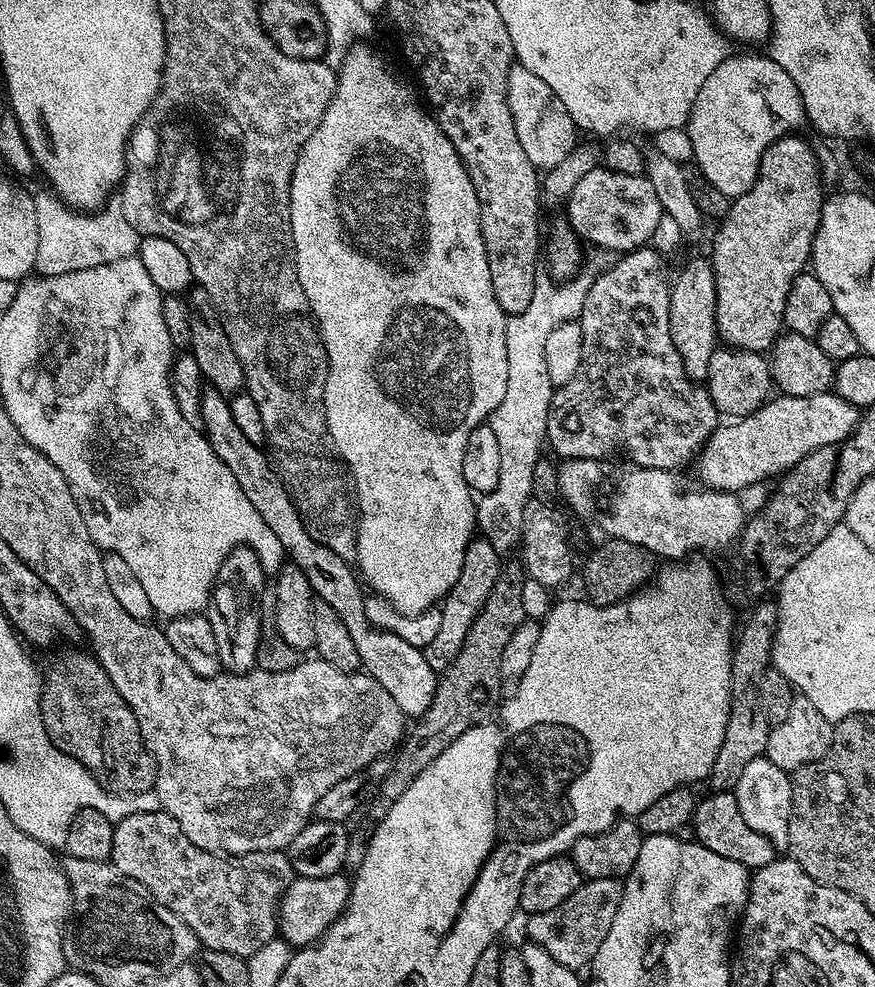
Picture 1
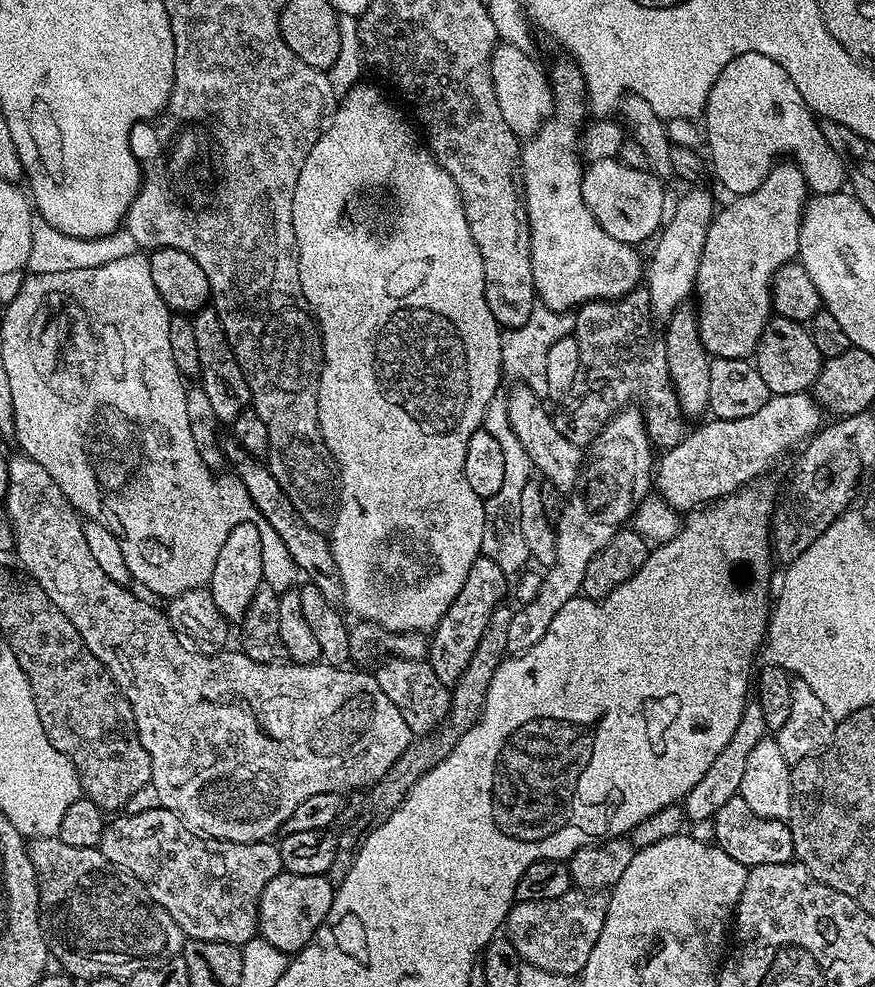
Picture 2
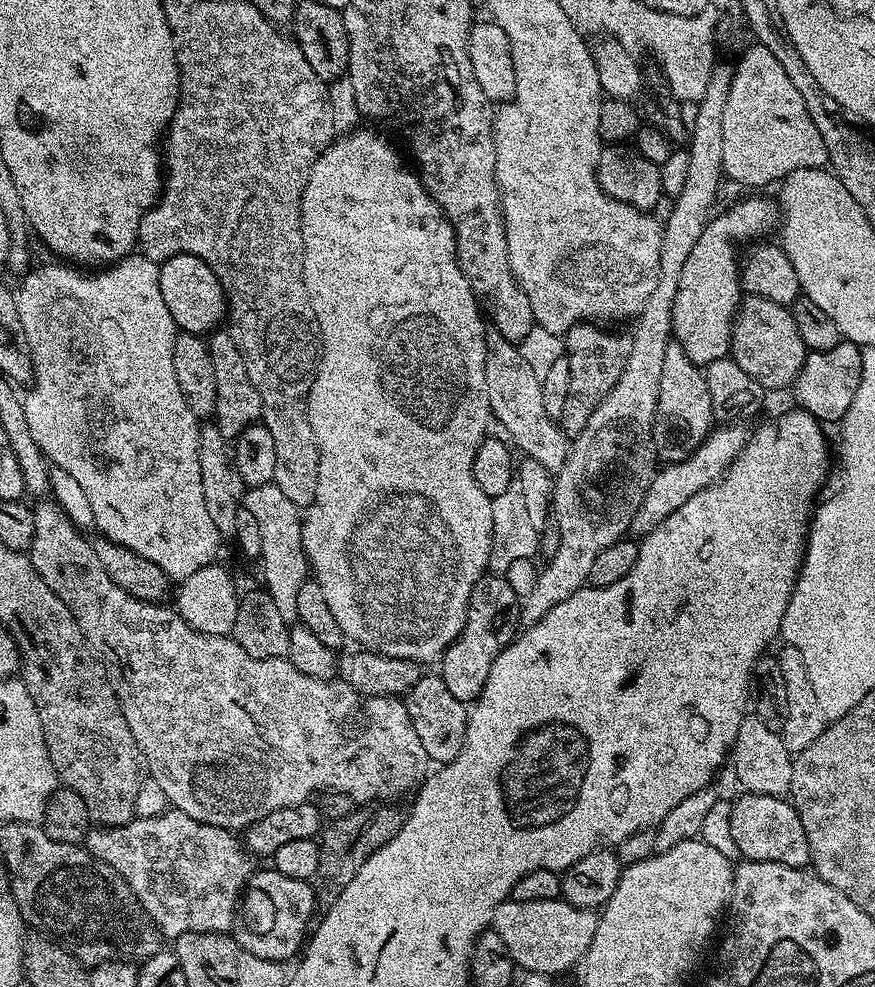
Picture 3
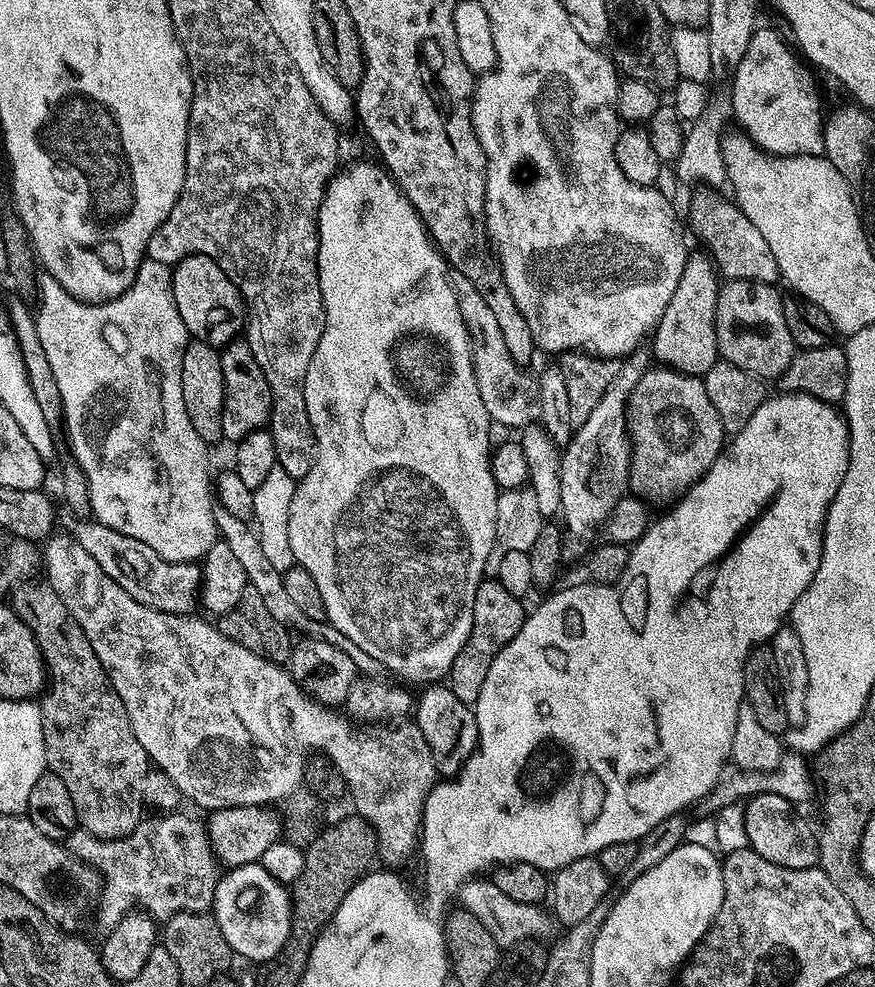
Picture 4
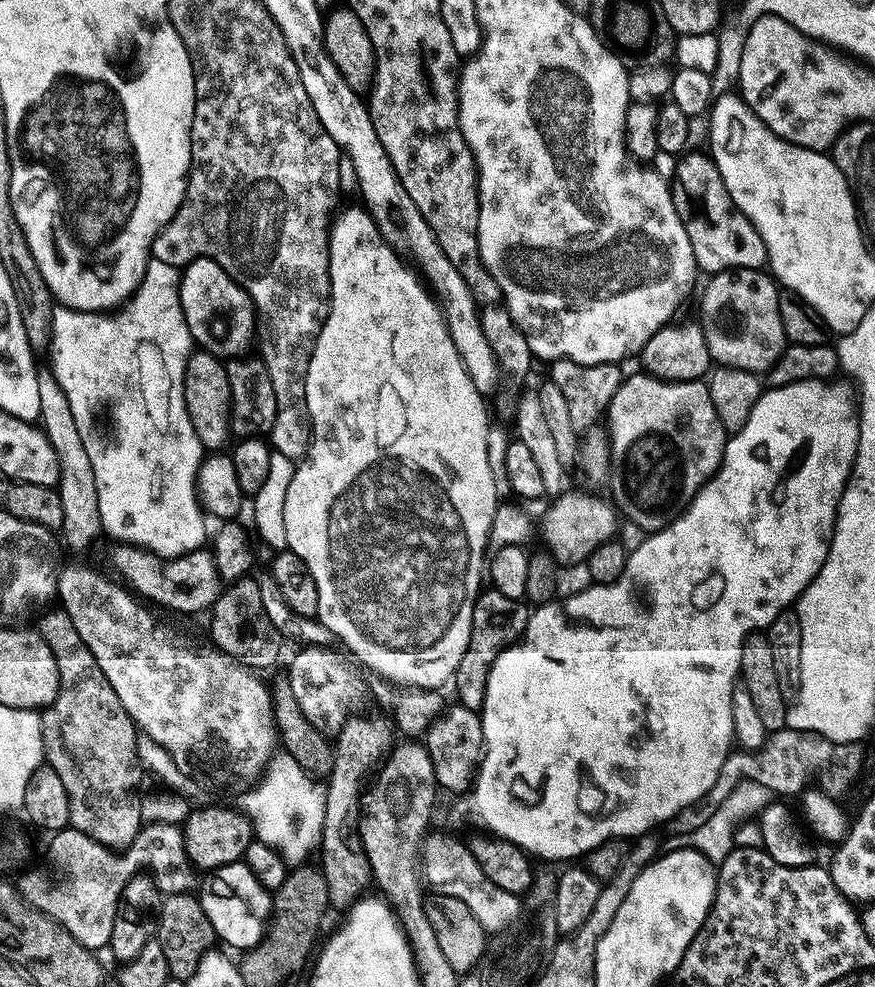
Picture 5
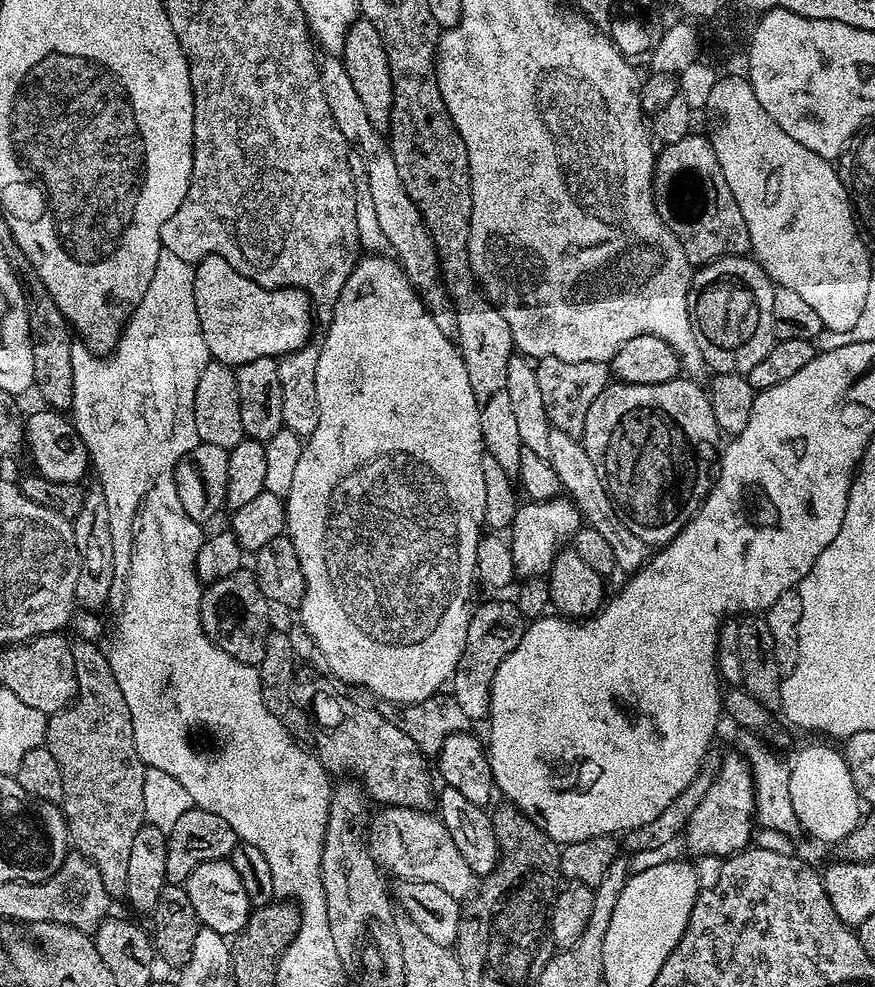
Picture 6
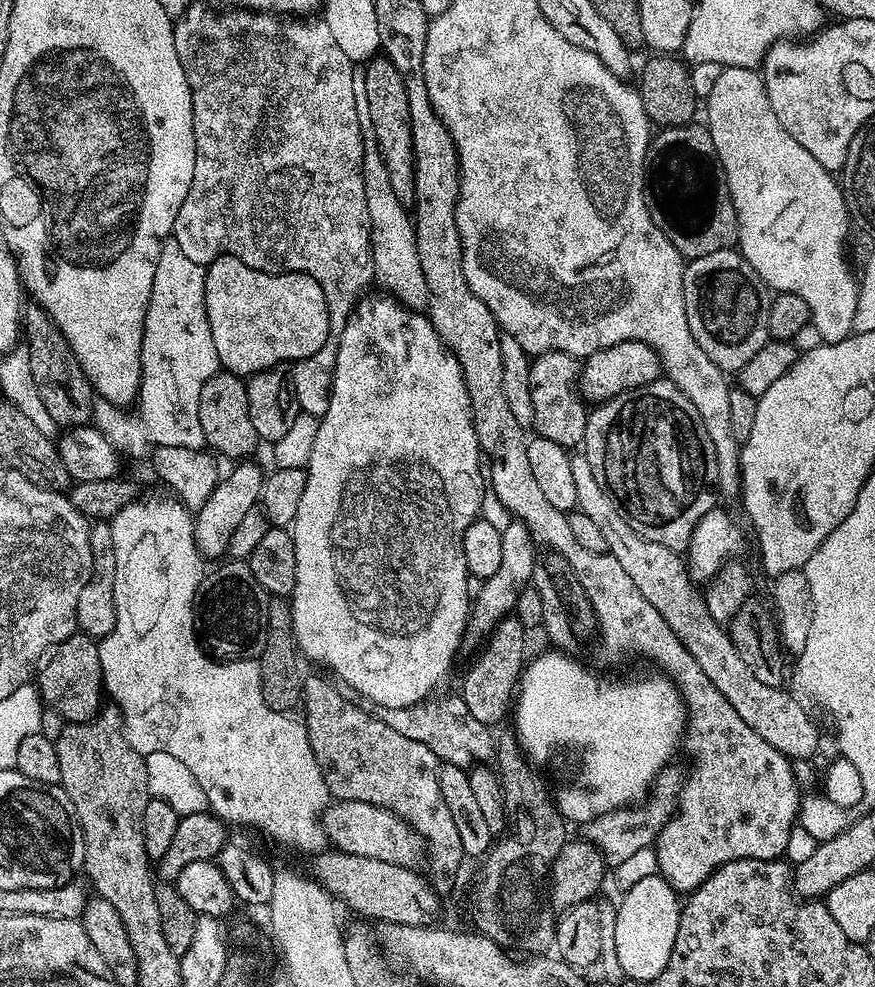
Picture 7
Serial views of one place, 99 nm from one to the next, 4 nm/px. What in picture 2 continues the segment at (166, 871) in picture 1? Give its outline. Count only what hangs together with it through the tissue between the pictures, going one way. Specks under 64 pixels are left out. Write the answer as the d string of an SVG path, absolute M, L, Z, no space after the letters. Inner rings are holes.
M261 842L244 844L244 866L240 870L240 880L244 880L242 888L234 888L232 894L228 890L220 890L220 900L216 900L212 890L206 890L206 882L200 872L194 878L184 878L184 888L166 890L160 894L160 900L180 918L182 926L190 930L190 938L194 940L209 940L210 942L247 942L257 935L260 919L260 899L262 890L266 890L266 882L279 876L282 871L280 849L275 843ZM236 902L236 904L234 904ZM240 902L240 904L238 904ZM190 926L190 928L188 928ZM194 926L194 928L192 928Z

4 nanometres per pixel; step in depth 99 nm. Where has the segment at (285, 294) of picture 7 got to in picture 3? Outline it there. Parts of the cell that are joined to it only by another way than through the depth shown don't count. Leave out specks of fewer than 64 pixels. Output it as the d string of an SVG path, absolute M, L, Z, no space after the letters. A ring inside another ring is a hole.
M179 252L177 256L163 261L159 269L158 286L162 290L162 302L166 302L166 310L170 310L181 333L211 334L225 323L228 298L224 295L214 270L210 270L202 258Z

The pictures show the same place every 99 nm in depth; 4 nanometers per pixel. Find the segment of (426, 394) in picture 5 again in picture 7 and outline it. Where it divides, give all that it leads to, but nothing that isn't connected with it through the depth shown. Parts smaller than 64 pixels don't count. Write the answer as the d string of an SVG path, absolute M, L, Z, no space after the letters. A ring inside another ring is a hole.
M387 294L372 295L365 295L359 300L352 317L335 341L336 361L332 371L330 406L326 406L326 414L319 417L318 434L314 434L306 465L306 488L302 490L302 502L298 502L298 514L290 525L296 559L296 581L290 603L292 632L303 659L329 668L341 685L349 684L358 695L369 700L369 705L377 704L380 710L387 710L412 707L428 700L436 692L436 683L451 668L460 642L465 641L470 611L470 577L462 538L466 534L466 526L473 524L480 515L486 491L486 472L482 467L480 443L474 430L472 407L460 364L440 341L424 312L414 312Z

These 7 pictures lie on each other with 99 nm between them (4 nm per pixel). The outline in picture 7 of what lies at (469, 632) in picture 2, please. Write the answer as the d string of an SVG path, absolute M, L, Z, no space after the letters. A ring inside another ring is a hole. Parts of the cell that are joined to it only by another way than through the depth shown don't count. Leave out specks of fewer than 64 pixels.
M509 614L494 626L494 630L483 641L480 653L472 660L472 665L464 672L458 695L465 700L466 707L482 722L495 726L504 715L509 715L518 690L520 674L526 666L530 632L523 628L515 614Z

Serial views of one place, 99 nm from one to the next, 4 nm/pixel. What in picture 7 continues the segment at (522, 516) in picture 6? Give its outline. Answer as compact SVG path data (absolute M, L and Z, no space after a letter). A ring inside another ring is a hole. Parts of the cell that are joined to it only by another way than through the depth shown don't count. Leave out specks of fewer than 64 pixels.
M513 518L510 526L500 532L502 534L502 563L498 566L498 571L490 574L479 585L480 589L475 589L474 599L470 604L468 614L468 626L466 636L469 641L483 641L494 630L494 626L503 620L515 609L518 596L524 588L529 587L534 574L534 542L530 538L530 530L521 520Z

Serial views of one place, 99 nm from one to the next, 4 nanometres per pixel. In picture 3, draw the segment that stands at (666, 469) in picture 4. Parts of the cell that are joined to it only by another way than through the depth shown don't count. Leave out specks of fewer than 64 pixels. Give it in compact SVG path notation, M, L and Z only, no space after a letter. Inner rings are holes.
M678 343L666 346L666 362L662 362L660 394L656 420L652 424L652 441L661 461L684 460L713 431L714 417L710 406L710 390L706 386L704 368L686 358L686 350Z

